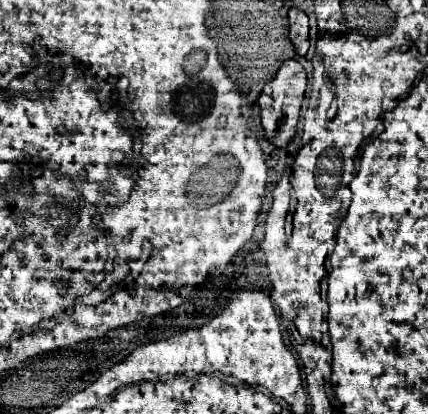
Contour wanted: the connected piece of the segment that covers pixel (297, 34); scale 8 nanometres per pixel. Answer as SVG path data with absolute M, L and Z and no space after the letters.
M296 7L288 11L290 19L290 39L292 45L296 47L298 55L306 55L308 51L308 15Z

